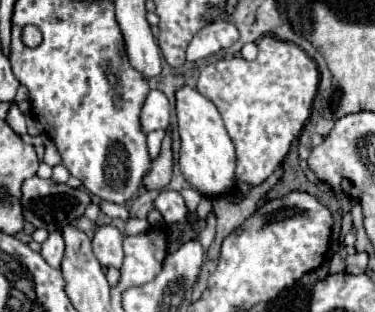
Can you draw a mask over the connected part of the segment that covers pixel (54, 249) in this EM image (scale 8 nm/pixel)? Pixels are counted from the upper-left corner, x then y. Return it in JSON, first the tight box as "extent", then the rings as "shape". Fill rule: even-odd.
{"extent":[40,230,64,268],"shape":[[[60,230],[50,232],[50,236],[46,238],[46,242],[42,244],[40,254],[44,256],[44,260],[46,260],[50,266],[60,268],[60,262],[62,262],[62,256],[64,256],[64,240],[62,240]]]}

